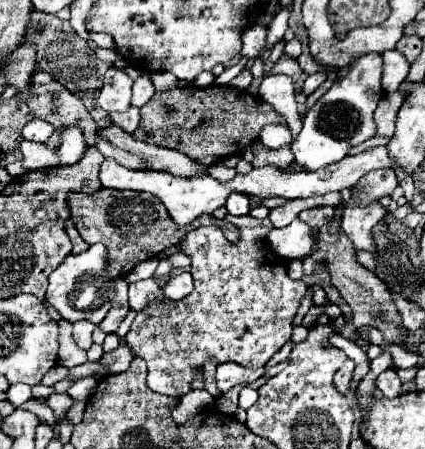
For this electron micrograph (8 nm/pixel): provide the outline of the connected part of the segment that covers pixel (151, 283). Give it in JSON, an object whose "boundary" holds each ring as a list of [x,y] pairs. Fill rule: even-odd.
{"boundary":[[[154,277],[144,279],[140,283],[132,283],[130,285],[130,307],[134,311],[142,311],[148,305],[148,295],[150,293],[158,293],[158,295],[162,293],[162,289],[160,289],[160,285],[156,283]]]}

